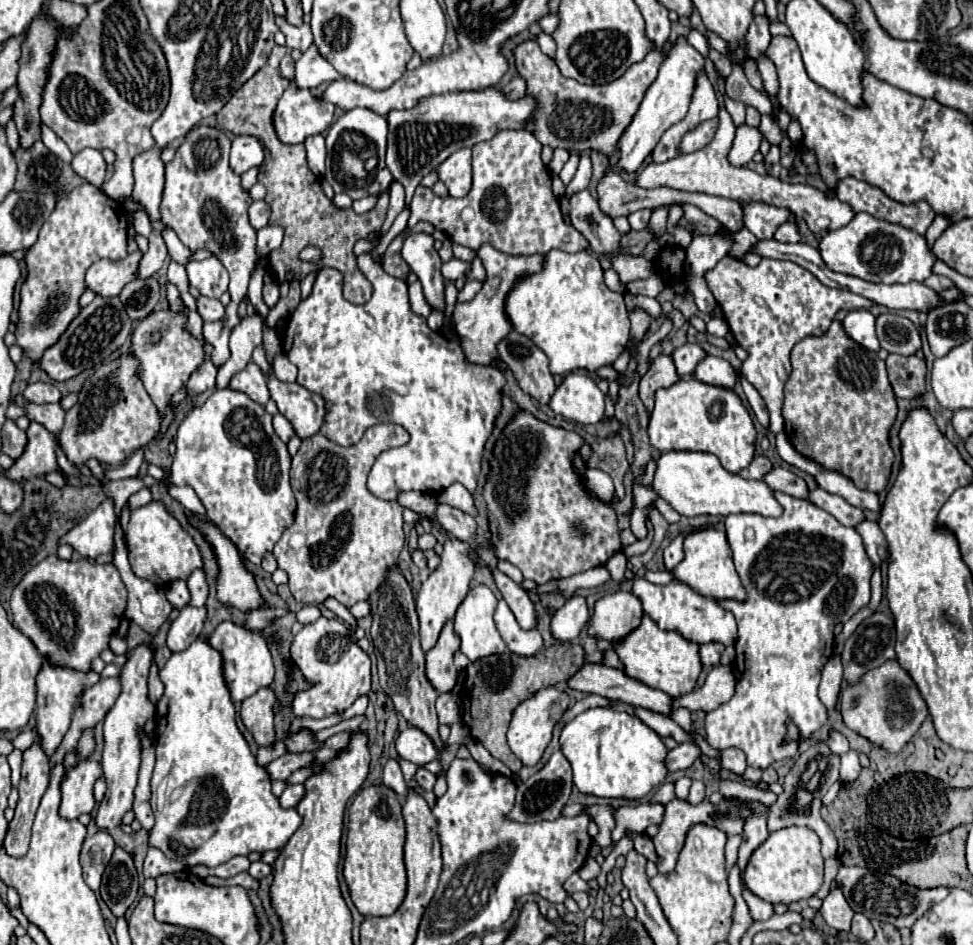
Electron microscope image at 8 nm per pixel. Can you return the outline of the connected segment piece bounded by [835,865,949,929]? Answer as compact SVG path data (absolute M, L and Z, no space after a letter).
M841 867L835 879L837 887L843 891L849 907L855 913L863 913L867 919L879 919L885 923L893 923L895 927L911 927L919 917L923 917L935 903L943 901L949 895L949 889L935 887L935 889L917 889L911 885L901 883L891 875L873 875L871 869L863 867Z

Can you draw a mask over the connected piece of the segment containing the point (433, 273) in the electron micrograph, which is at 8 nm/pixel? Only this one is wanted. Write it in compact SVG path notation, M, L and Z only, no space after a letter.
M411 233L403 243L403 259L419 277L429 305L445 313L445 281L441 275L441 259L433 247L429 233Z

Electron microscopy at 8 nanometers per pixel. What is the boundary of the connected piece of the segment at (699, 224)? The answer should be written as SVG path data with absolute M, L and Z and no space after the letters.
M685 205L683 209L685 209L685 219L689 219L689 223L693 225L693 235L715 235L715 231L723 227L717 219L705 215L693 205Z

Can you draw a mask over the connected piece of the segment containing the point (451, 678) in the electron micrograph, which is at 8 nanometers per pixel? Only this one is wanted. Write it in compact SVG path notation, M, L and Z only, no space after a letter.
M453 621L443 625L437 645L427 651L427 677L439 693L451 691L457 679L457 669L453 665L453 655L459 651L459 637L455 635Z

